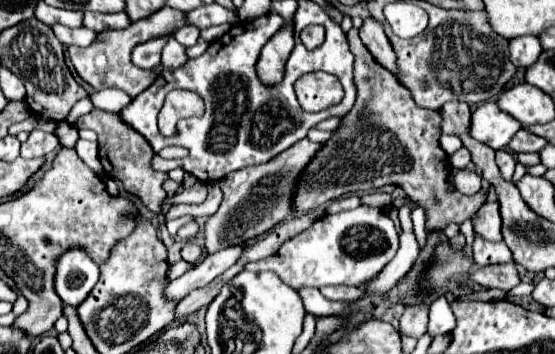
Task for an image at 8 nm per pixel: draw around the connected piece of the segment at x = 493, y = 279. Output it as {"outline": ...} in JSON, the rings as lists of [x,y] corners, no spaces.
{"outline":[[[516,264],[474,268],[470,278],[474,282],[478,282],[480,286],[484,286],[484,288],[500,288],[504,292],[508,292],[514,286],[520,284],[520,276],[518,276],[518,270],[516,270]]]}

